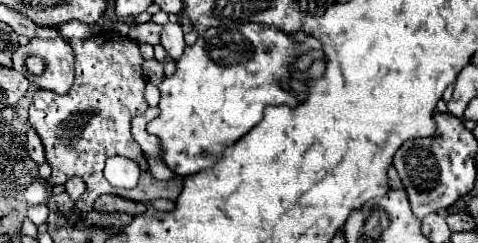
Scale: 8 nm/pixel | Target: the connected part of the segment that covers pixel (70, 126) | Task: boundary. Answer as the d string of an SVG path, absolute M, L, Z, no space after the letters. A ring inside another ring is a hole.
M106 31L88 39L74 39L70 41L70 45L76 57L76 79L70 91L64 95L36 91L30 103L28 121L40 135L46 149L46 161L52 167L52 175L46 181L50 185L58 185L66 183L70 177L84 179L86 191L76 201L78 209L82 211L92 211L92 203L104 193L112 193L136 203L150 203L160 197L176 201L182 191L182 181L156 181L148 169L148 161L140 145L130 135L132 119L146 113L148 109L148 103L144 99L146 79L142 75L144 57L138 49L138 43L130 37ZM110 155L130 157L140 165L142 175L134 189L116 189L104 179L102 169L104 161Z

